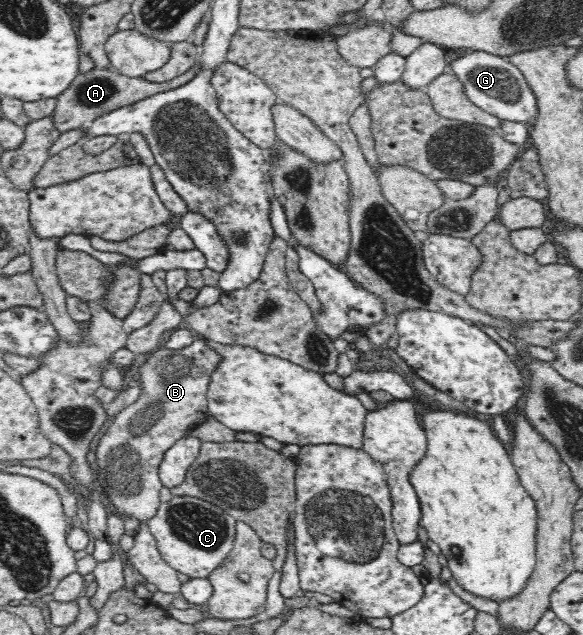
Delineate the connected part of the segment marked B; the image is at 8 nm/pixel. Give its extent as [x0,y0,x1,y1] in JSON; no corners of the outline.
[95,337,221,523]

